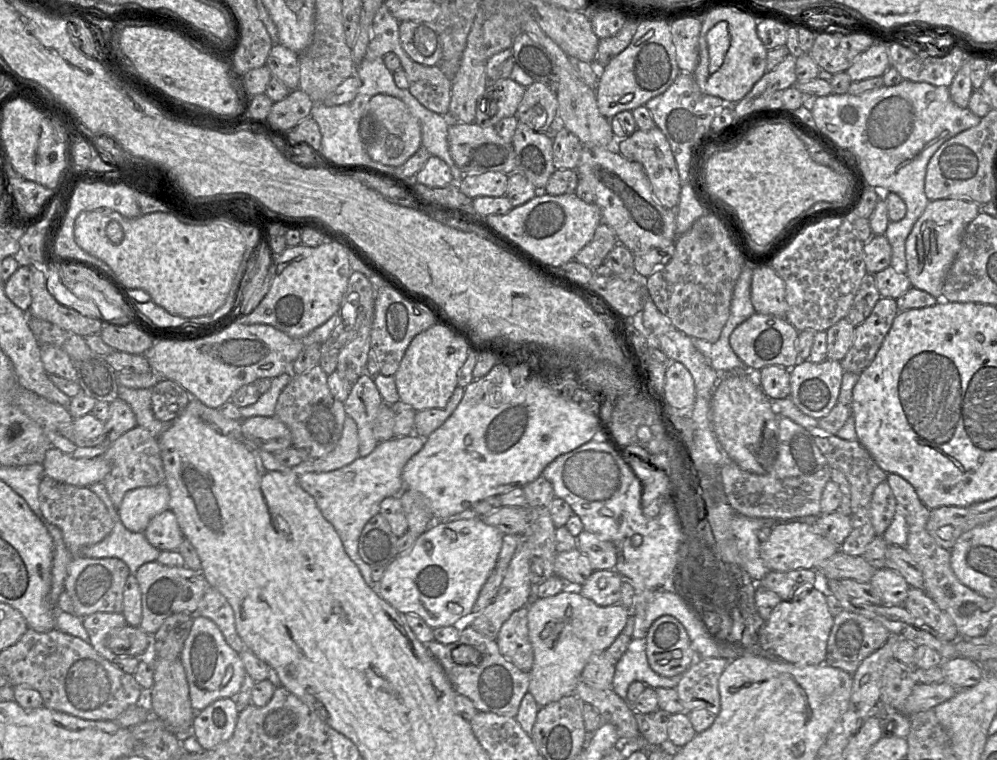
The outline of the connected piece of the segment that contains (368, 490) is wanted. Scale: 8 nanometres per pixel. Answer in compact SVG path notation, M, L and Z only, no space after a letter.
M410 434L404 437L394 437L391 440L379 442L376 448L366 457L358 457L352 463L330 472L305 473L299 477L303 490L316 501L322 515L338 533L343 547L356 564L365 582L377 590L377 584L372 579L372 568L360 556L358 542L366 523L380 512L380 503L389 496L399 496L405 489L402 471L408 460L418 453L425 445L427 437Z

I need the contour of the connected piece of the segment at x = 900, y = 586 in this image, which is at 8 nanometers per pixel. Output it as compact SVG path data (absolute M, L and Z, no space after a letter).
M886 567L876 570L869 583L887 606L903 605L910 588L903 576Z

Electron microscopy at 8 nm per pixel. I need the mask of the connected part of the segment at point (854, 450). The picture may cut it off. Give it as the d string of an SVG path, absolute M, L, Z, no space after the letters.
M814 435L814 441L826 458L829 467L841 471L847 478L851 490L851 524L852 530L841 545L841 551L851 556L862 556L867 545L875 538L870 505L875 488L885 482L888 473L883 471L872 458L870 453L856 440L848 441L836 435Z

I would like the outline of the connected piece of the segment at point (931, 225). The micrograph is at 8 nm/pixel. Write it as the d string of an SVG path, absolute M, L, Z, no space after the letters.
M948 198L928 202L906 240L906 275L912 287L942 300L944 282L959 252L964 231L980 212L981 205L972 200Z

